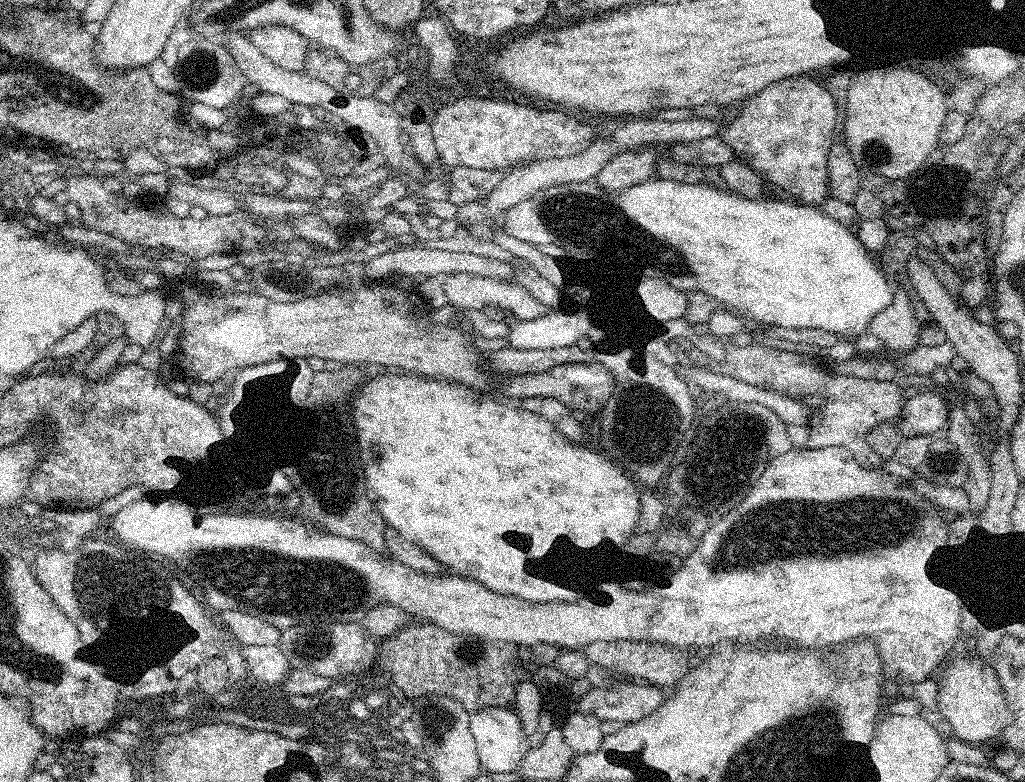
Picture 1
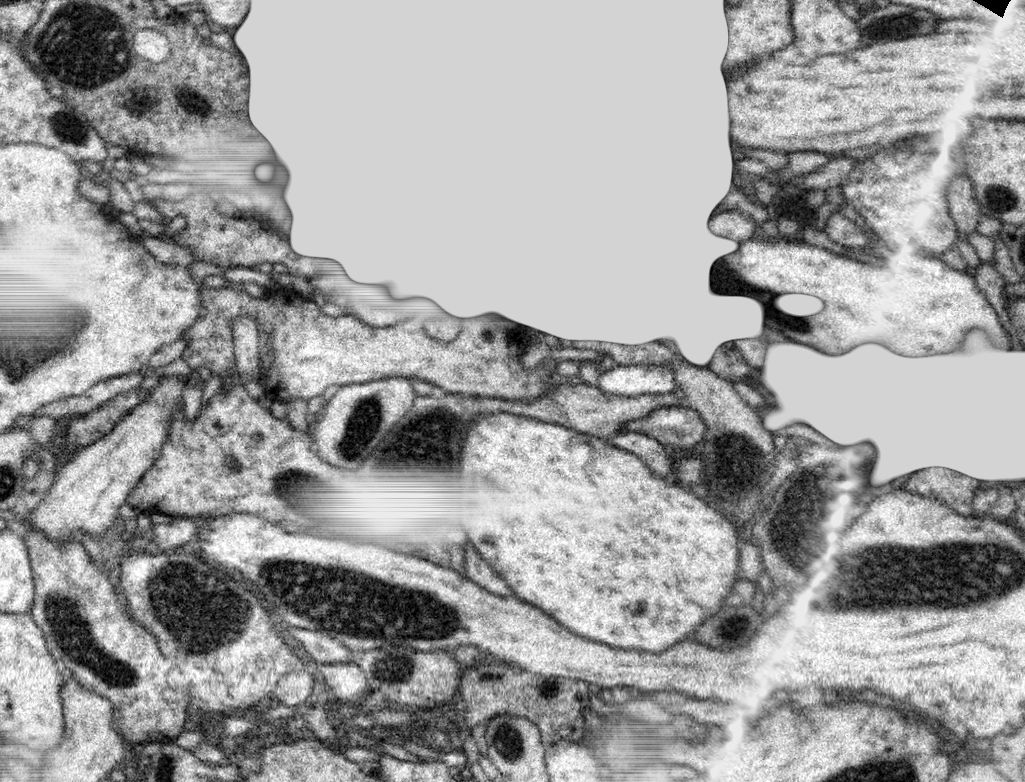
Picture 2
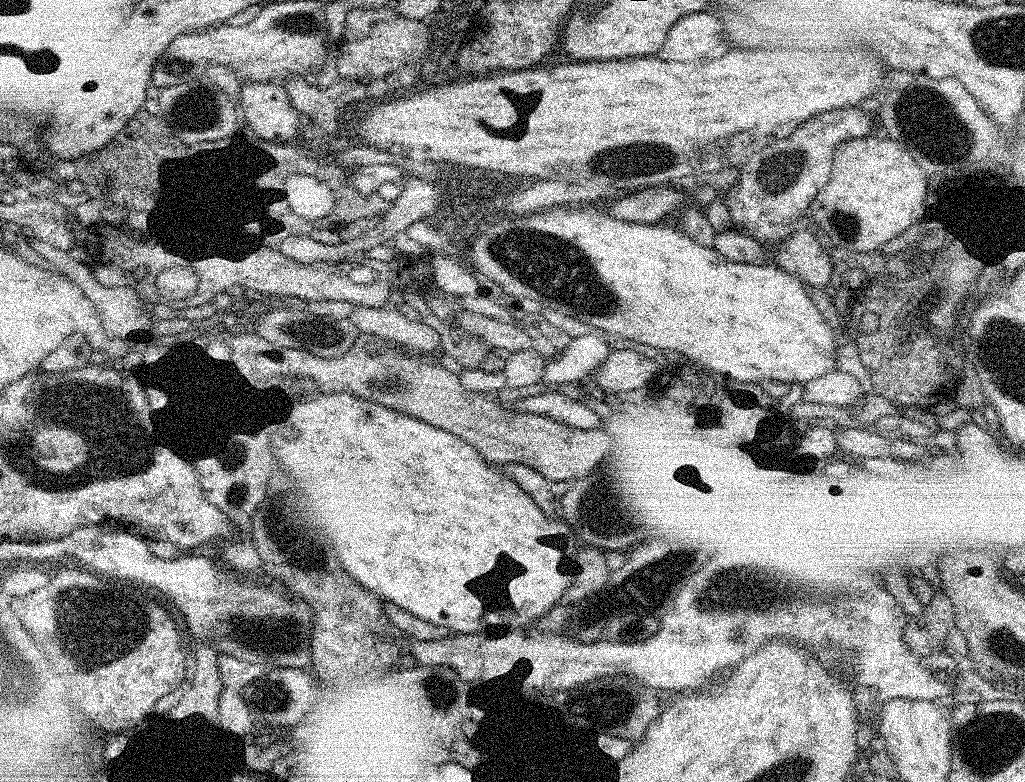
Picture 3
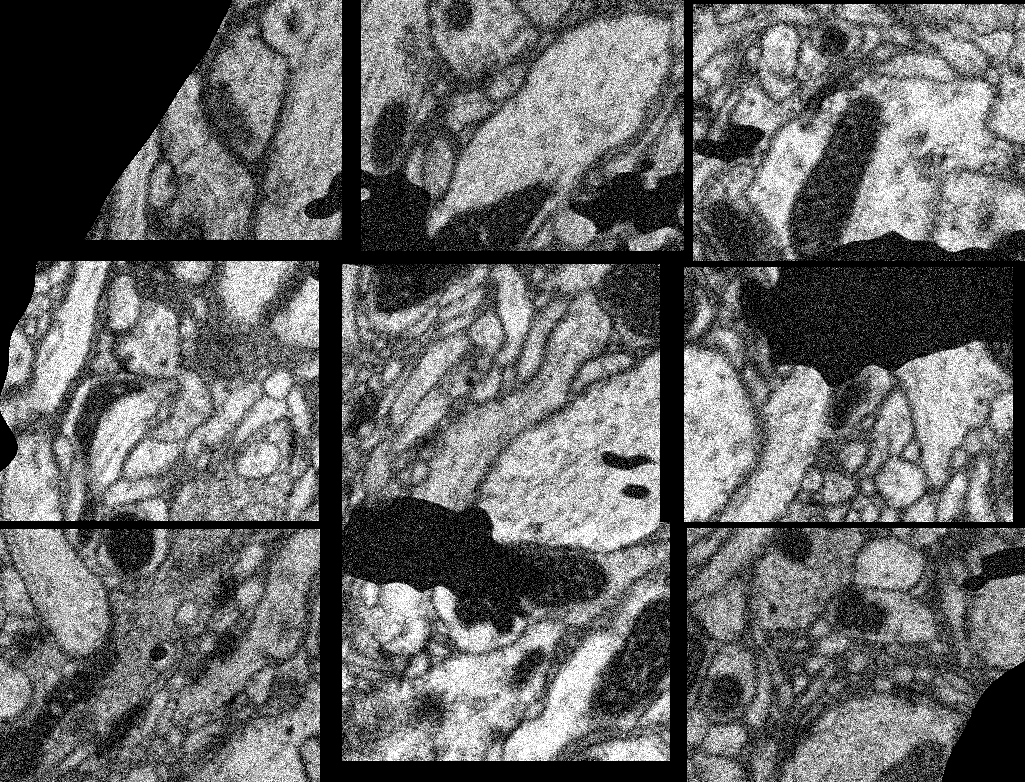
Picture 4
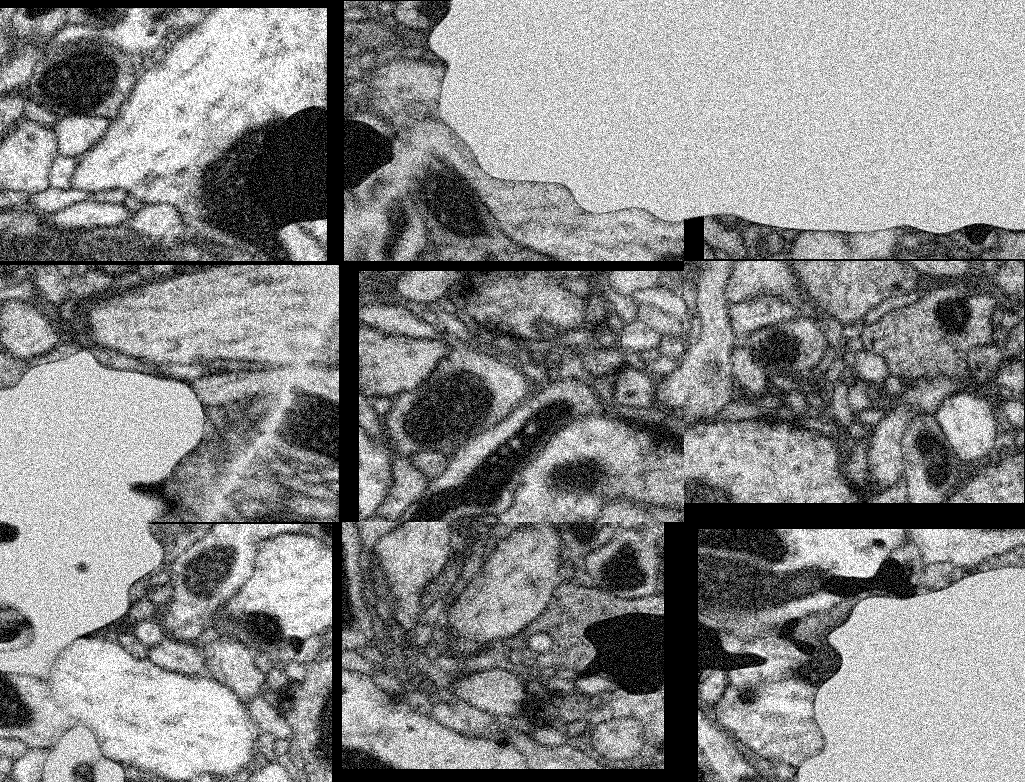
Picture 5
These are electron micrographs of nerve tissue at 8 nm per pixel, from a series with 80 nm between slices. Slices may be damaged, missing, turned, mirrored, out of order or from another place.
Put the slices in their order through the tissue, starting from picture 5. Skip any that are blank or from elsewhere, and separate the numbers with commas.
5, 3, 4, 1, 2

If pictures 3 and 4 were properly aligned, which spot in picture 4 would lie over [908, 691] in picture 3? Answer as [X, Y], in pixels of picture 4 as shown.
[973, 105]

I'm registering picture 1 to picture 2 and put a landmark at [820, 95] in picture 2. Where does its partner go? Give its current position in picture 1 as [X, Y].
[700, 42]

